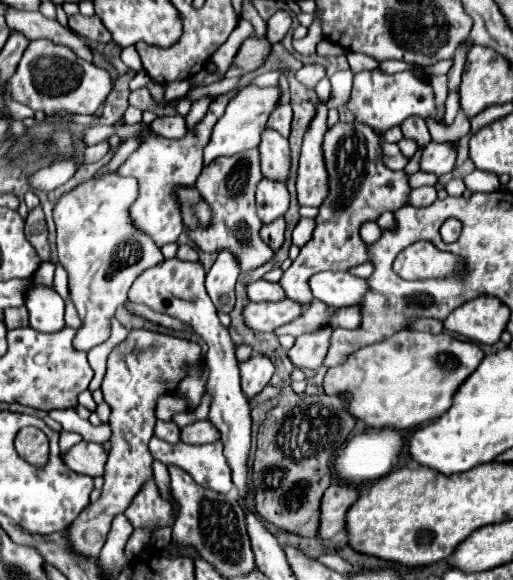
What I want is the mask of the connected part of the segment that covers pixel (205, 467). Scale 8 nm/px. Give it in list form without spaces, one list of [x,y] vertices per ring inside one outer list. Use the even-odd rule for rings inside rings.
[[[153,436],[149,450],[154,459],[166,466],[183,468],[193,480],[203,488],[227,494],[233,488],[229,464],[223,456],[223,444],[213,442],[205,446],[187,446],[187,444],[169,444]]]

